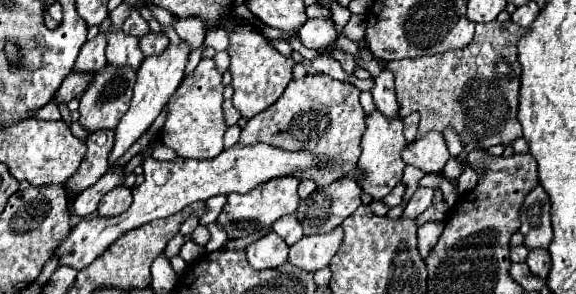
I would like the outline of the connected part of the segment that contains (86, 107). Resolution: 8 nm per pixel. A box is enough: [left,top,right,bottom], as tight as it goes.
[79,65,136,133]

